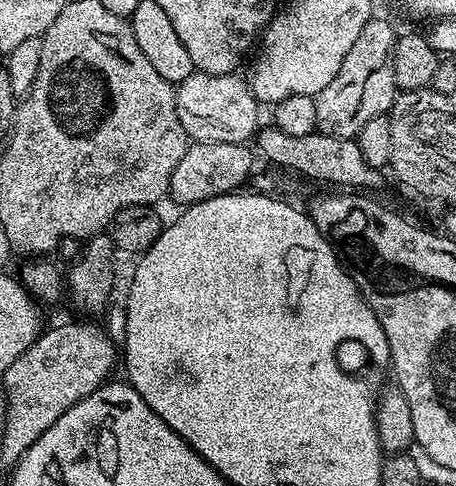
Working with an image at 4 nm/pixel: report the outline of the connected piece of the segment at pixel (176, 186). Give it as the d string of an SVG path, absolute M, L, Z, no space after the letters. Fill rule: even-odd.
M192 142L190 146L187 148L187 152L185 153L185 157L181 157L181 161L177 161L177 169L173 169L173 177L171 178L171 189L169 192L170 198L173 200L176 199L177 202L183 203L182 205L190 205L193 203L200 203L201 201L209 201L213 197L217 197L218 195L230 195L232 193L238 192L240 190L239 187L243 182L250 180L253 175L253 170L251 171L251 166L254 165L256 156L253 154L251 156L250 146L247 143L197 143Z

